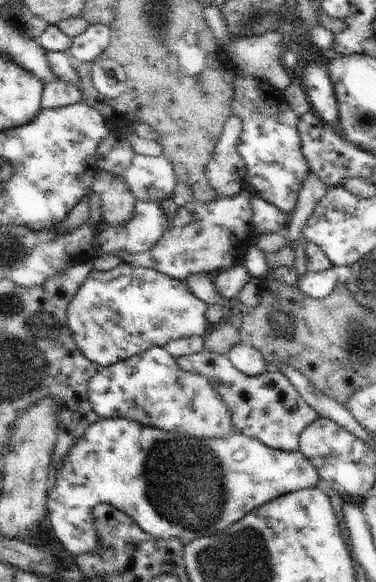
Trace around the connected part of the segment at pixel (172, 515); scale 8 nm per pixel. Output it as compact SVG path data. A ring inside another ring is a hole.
M100 418L74 442L64 458L55 475L54 487L48 489L47 514L56 539L76 558L101 548L91 519L91 511L100 502L123 511L154 538L178 538L187 544L202 536L215 536L261 505L296 490L314 488L318 481L316 468L300 450L272 449L238 431L227 438L198 439L143 426L126 418Z

